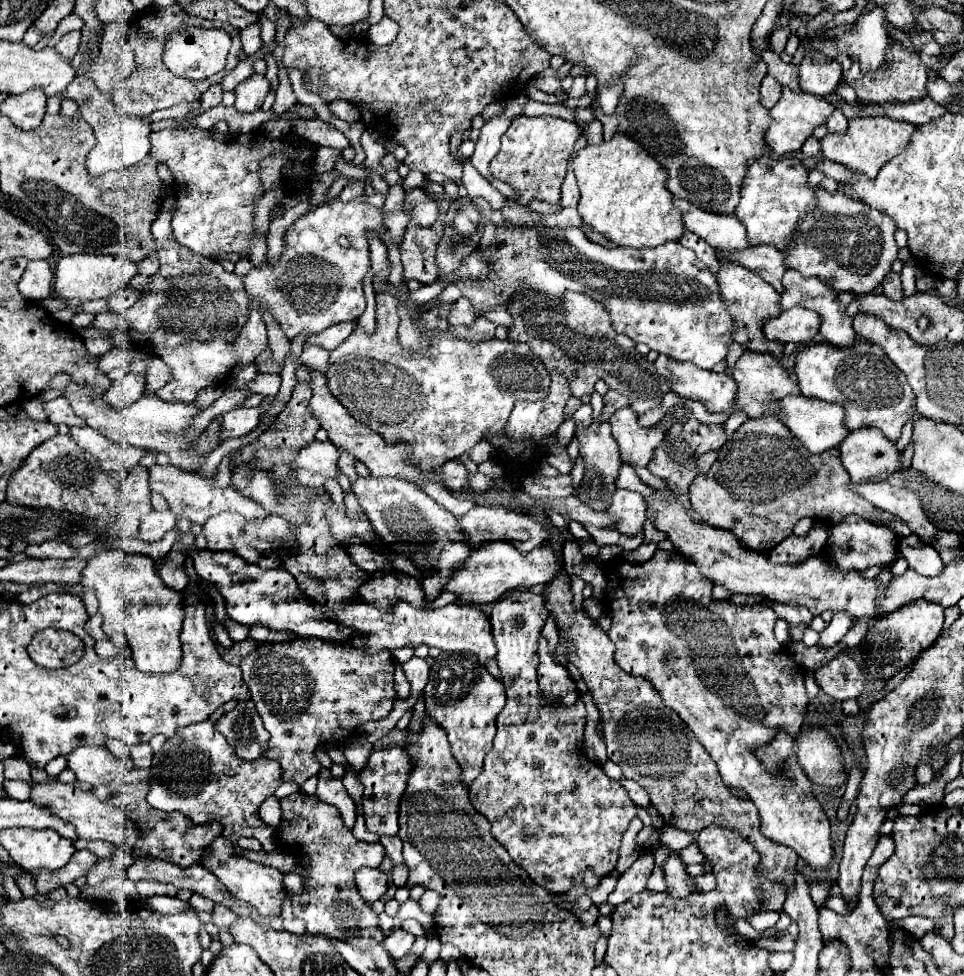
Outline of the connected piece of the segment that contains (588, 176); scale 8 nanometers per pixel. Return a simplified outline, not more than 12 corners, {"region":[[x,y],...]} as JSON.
{"region":[[616,134],[576,152],[582,220],[614,244],[682,236],[668,172]]}

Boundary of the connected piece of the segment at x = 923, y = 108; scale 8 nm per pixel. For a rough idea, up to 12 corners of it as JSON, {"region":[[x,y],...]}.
{"region":[[930,96],[884,104],[884,114],[922,126],[948,110]]}

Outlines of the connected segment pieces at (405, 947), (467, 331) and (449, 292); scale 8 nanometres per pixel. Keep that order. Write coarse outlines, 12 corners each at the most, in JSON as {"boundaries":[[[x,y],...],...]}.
{"boundaries":[[[394,930],[382,944],[392,960],[410,952],[414,936]],[[476,318],[468,328],[450,328],[456,338],[486,342],[494,338],[496,324]],[[454,284],[438,296],[438,305],[454,303],[463,294]]]}

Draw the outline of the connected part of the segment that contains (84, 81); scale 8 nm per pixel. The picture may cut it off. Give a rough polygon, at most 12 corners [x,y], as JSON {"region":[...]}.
{"region":[[84,64],[66,98],[92,126],[88,170],[134,166],[150,152],[150,120],[128,116]]}

